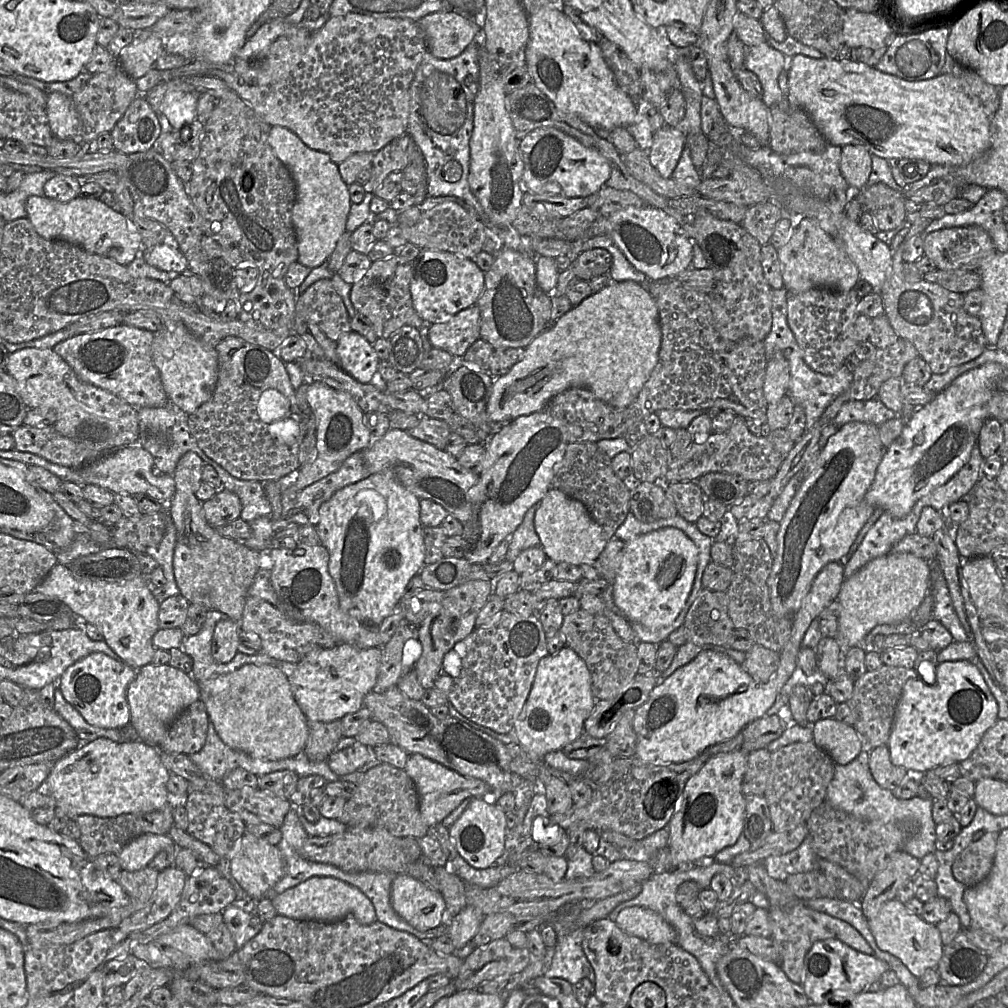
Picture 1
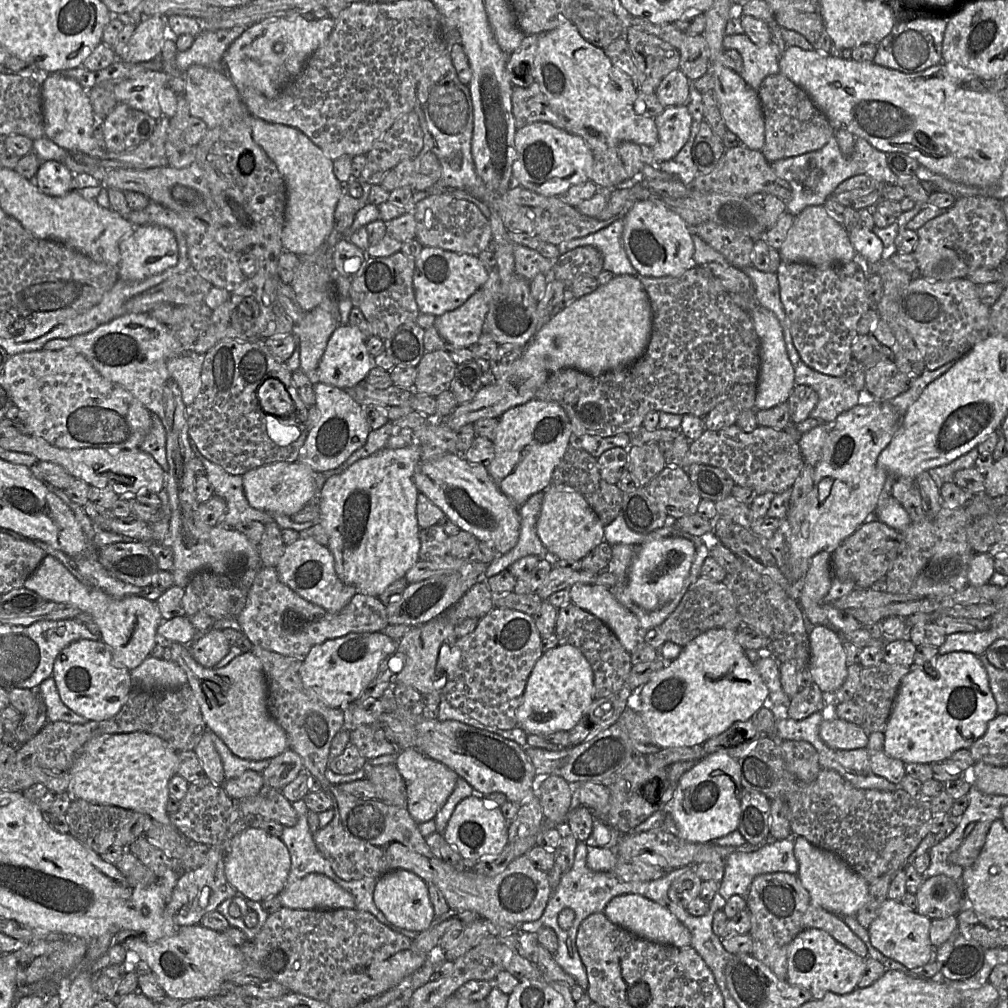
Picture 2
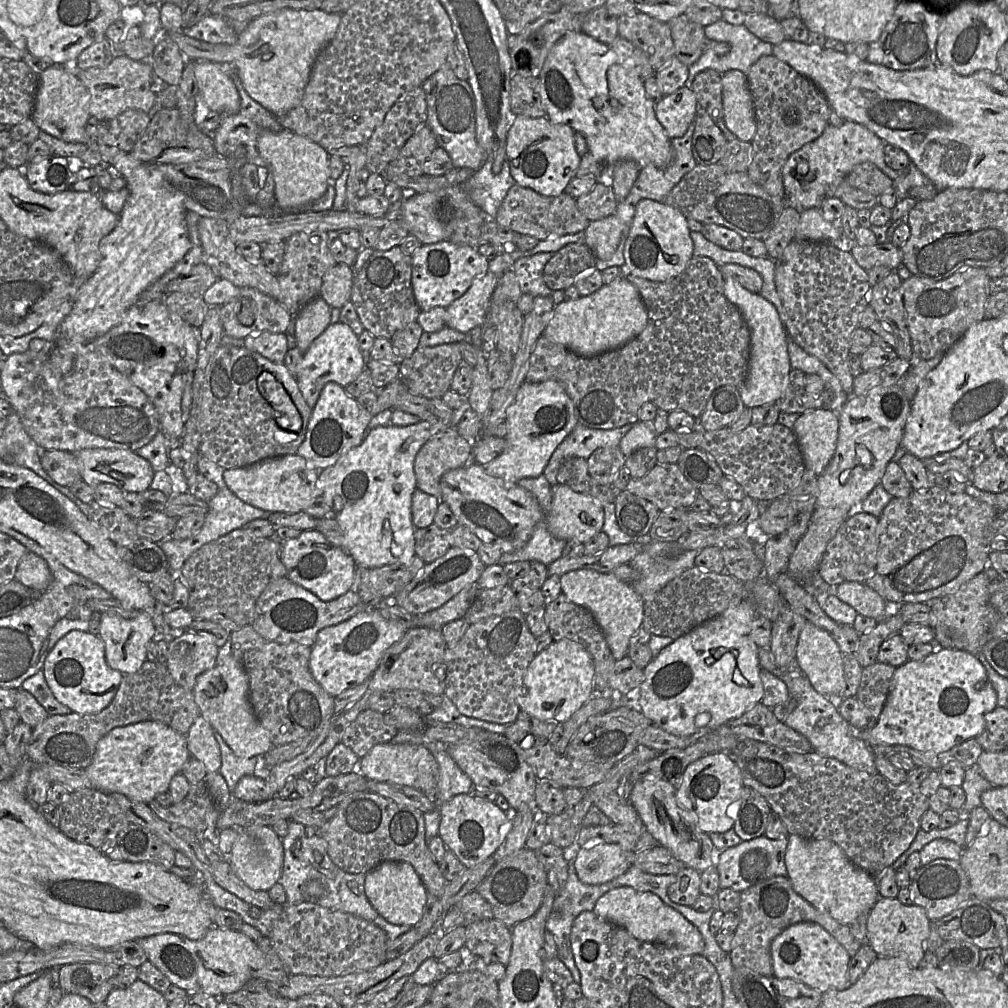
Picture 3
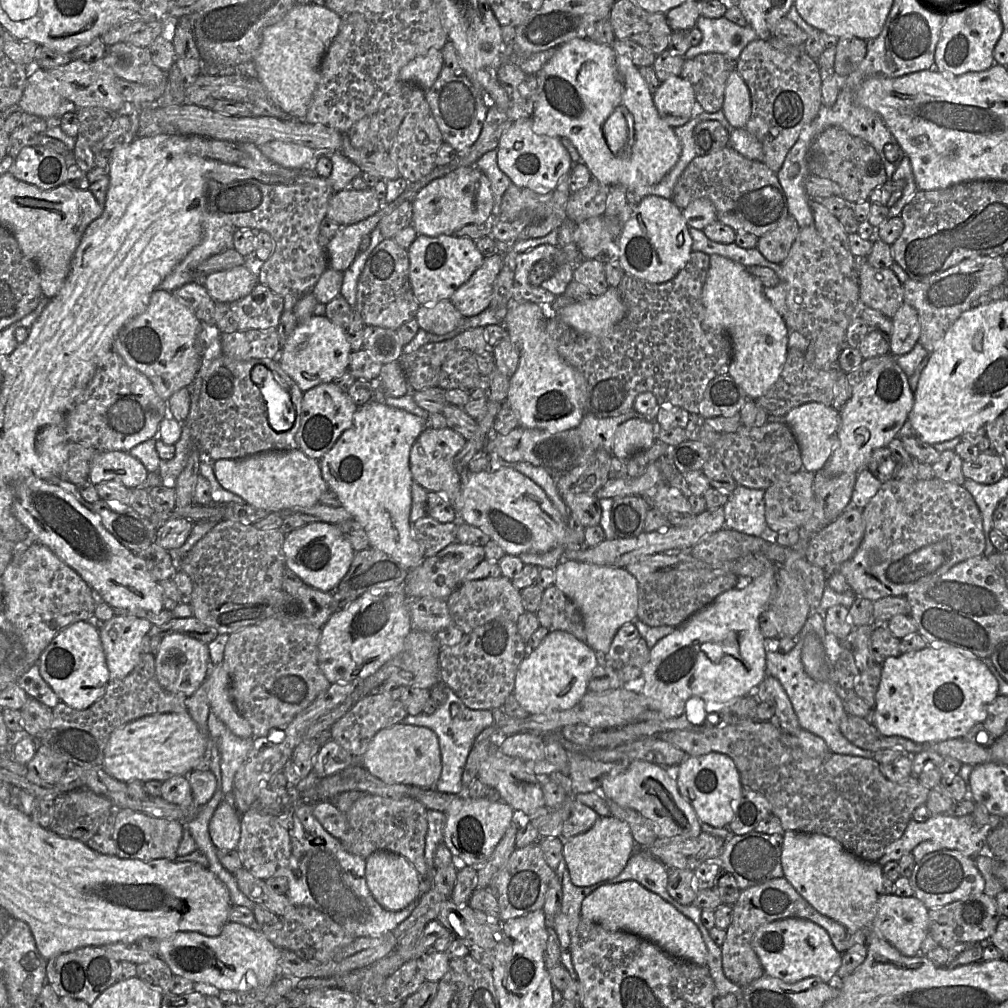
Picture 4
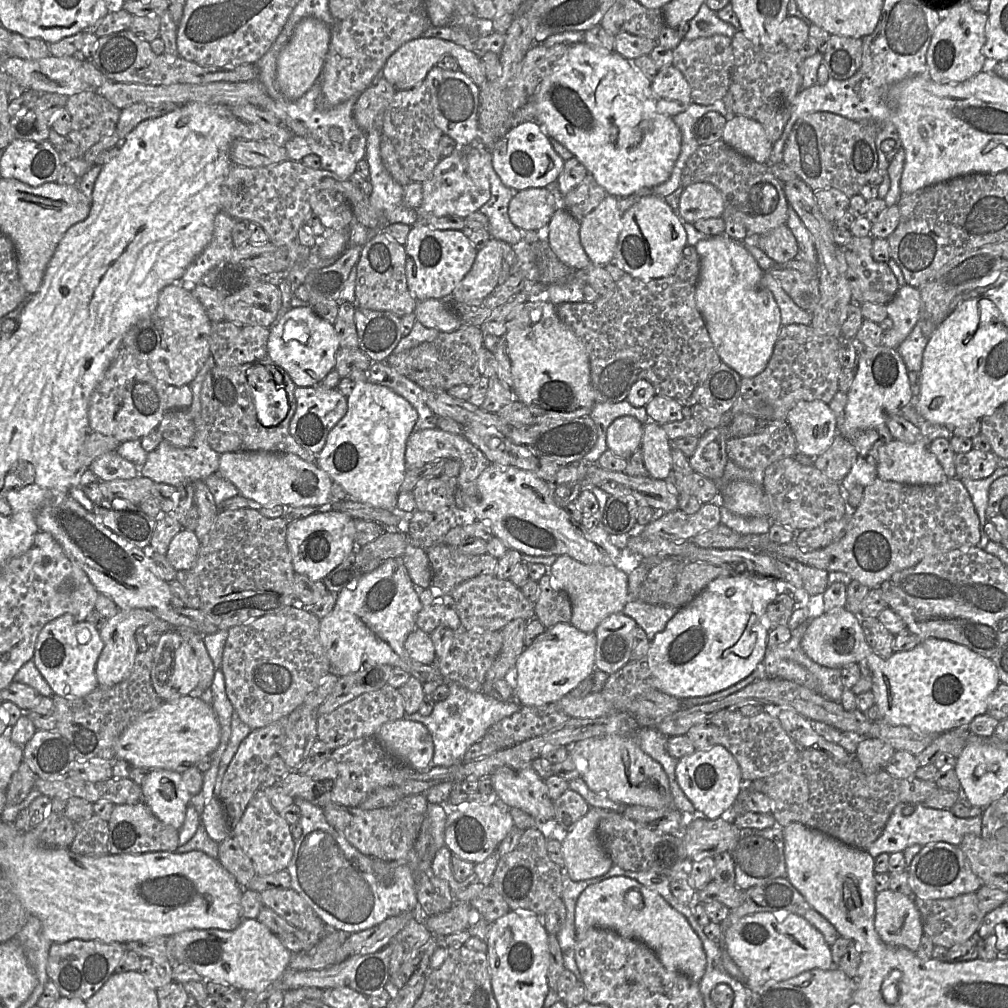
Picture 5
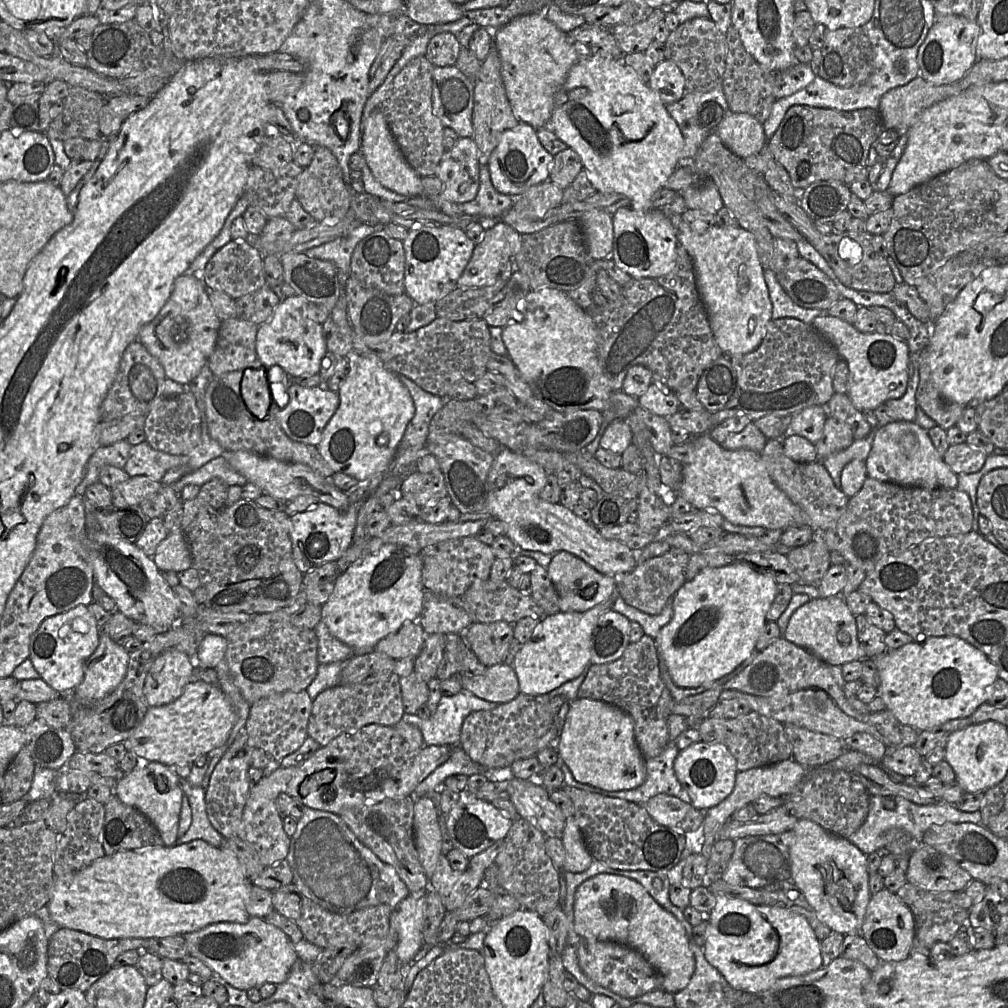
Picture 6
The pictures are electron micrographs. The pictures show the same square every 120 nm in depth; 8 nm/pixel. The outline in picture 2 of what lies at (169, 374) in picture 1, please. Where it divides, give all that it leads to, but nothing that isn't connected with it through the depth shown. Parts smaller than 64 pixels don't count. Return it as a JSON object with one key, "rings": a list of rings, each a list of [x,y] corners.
{"rings":[[[185,353],[167,361],[168,372],[179,386],[186,406],[193,404],[199,393],[202,365],[203,355],[197,353]]]}

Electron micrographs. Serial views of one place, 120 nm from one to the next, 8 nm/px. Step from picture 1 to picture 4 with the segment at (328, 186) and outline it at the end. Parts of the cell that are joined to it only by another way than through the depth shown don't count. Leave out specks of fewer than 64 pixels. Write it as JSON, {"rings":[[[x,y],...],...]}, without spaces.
{"rings":[[[281,140],[264,143],[259,149],[271,161],[293,170],[314,172],[318,159],[316,150]]]}

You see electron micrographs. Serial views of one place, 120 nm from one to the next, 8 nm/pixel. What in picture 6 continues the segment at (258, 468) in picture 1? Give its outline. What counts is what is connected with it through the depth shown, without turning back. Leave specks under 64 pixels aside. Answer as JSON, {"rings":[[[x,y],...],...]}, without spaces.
{"rings":[[[270,365],[266,366],[266,368],[273,397],[279,405],[272,401],[265,419],[257,418],[247,408],[241,393],[241,381],[244,370],[240,369],[214,377],[205,393],[206,416],[210,436],[225,450],[249,451],[280,461],[305,464],[323,477],[331,478],[335,472],[322,457],[318,447],[292,440],[278,423],[277,412],[289,402],[288,388],[292,384],[291,377],[278,365]]]}

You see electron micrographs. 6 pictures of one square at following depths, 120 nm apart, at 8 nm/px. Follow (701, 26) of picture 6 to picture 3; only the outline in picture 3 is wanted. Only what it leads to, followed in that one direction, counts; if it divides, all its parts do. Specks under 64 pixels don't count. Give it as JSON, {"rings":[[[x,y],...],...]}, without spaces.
{"rings":[[[707,69],[699,72],[692,84],[698,106],[703,108],[714,121],[723,119],[722,74]]]}

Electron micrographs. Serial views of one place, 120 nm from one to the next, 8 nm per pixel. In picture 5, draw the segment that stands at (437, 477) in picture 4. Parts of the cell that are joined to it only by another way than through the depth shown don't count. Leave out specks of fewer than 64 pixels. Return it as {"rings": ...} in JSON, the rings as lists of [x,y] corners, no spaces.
{"rings":[[[438,427],[411,433],[406,441],[405,461],[407,469],[419,469],[439,458],[459,460],[461,465],[456,478],[446,478],[446,482],[449,484],[449,508],[453,505],[453,499],[461,504],[463,497],[475,496],[477,494],[477,479],[490,465],[490,461],[481,450],[469,442],[465,436],[446,432]]]}

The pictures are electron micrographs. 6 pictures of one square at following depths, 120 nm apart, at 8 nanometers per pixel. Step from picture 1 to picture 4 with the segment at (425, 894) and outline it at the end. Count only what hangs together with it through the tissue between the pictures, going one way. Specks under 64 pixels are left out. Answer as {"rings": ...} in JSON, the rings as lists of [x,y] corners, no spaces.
{"rings":[[[372,853],[366,859],[365,876],[374,899],[386,910],[400,911],[421,896],[421,877],[399,854]]]}

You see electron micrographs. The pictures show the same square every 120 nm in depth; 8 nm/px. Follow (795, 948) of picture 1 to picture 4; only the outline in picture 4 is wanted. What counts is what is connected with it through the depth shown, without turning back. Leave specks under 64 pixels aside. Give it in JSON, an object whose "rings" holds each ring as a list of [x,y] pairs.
{"rings":[[[785,877],[774,878],[741,890],[739,899],[732,906],[732,910],[732,921],[726,929],[726,938],[721,946],[722,966],[725,976],[742,988],[761,976],[765,976],[763,966],[752,947],[752,938],[759,927],[770,922],[785,918],[811,920],[828,932],[836,950],[841,954],[847,950],[845,947],[847,929],[839,922],[818,912],[795,890]]]}

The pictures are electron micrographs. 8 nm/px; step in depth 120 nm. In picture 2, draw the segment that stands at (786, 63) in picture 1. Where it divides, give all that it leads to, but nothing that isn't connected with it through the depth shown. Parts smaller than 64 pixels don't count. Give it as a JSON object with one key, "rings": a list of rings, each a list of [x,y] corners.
{"rings":[[[743,33],[726,34],[723,38],[723,46],[725,49],[735,49],[739,52],[743,60],[740,75],[755,91],[765,77],[780,72],[781,52],[775,43],[759,46]]]}

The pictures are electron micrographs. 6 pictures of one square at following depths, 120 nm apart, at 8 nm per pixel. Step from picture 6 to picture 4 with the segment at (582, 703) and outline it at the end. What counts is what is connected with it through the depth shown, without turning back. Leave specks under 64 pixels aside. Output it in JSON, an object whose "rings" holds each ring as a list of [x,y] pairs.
{"rings":[[[634,761],[622,773],[605,777],[600,794],[621,807],[639,812],[651,821],[658,839],[696,838],[702,832],[700,820],[692,806],[681,796],[671,770],[646,761]]]}

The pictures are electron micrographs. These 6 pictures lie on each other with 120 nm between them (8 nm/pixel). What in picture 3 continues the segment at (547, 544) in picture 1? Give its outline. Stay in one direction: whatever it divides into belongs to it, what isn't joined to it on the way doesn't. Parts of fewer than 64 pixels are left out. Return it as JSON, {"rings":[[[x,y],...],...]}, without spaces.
{"rings":[[[563,484],[552,486],[547,528],[556,538],[585,544],[602,531],[604,509],[588,495]]]}

